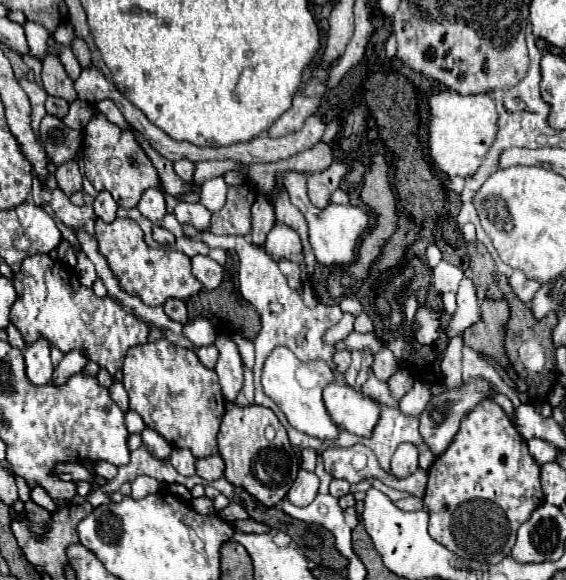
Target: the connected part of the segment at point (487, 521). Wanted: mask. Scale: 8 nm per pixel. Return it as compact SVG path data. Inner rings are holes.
M483 400L473 412L467 414L451 446L429 468L427 492L423 498L429 512L429 534L463 558L485 564L501 562L511 554L517 528L531 518L533 510L543 500L539 470L539 464L527 452L527 442L519 436L509 416L495 400Z

